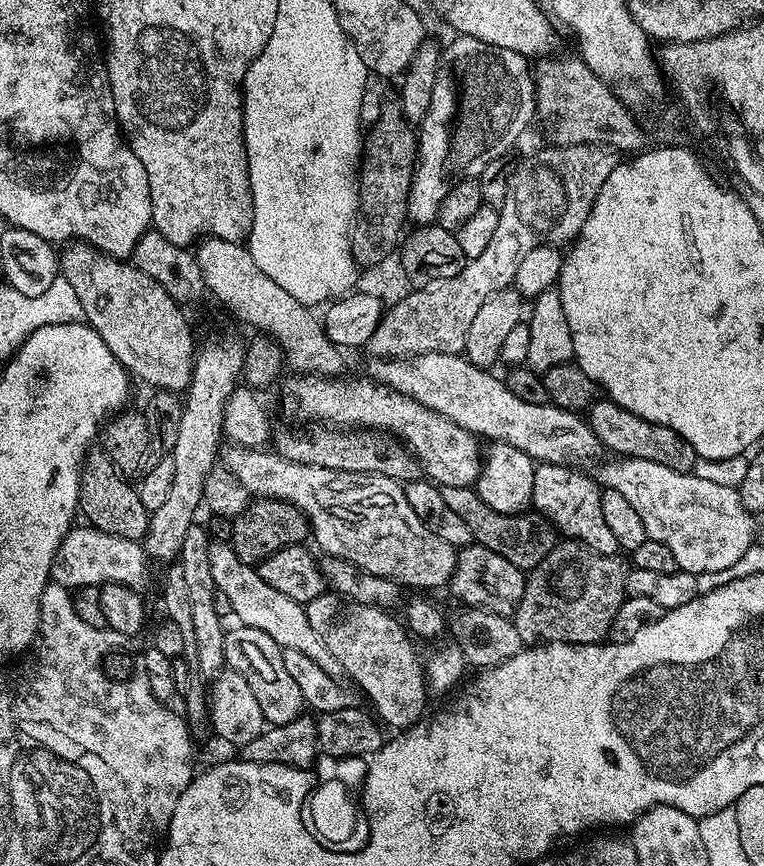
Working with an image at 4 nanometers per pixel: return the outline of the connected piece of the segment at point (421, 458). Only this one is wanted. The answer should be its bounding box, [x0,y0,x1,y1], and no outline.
[279,374,481,488]

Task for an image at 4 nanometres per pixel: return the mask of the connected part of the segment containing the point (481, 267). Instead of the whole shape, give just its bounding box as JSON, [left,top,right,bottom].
[366,144,618,358]

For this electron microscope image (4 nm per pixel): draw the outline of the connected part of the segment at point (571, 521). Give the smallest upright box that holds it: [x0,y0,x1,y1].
[531,463,621,555]

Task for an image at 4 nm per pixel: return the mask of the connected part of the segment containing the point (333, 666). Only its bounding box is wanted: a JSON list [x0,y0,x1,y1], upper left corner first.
[210,543,342,677]

